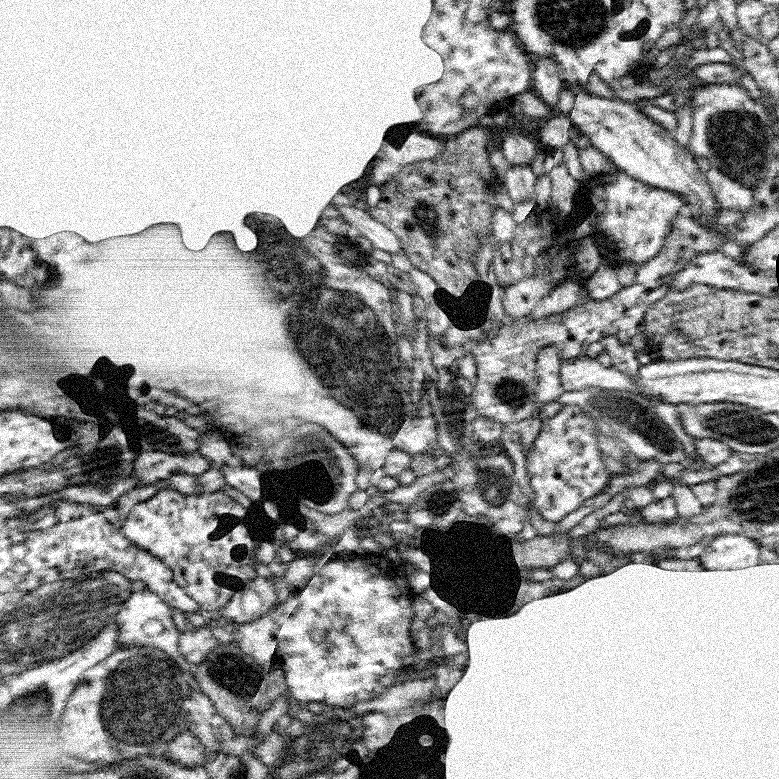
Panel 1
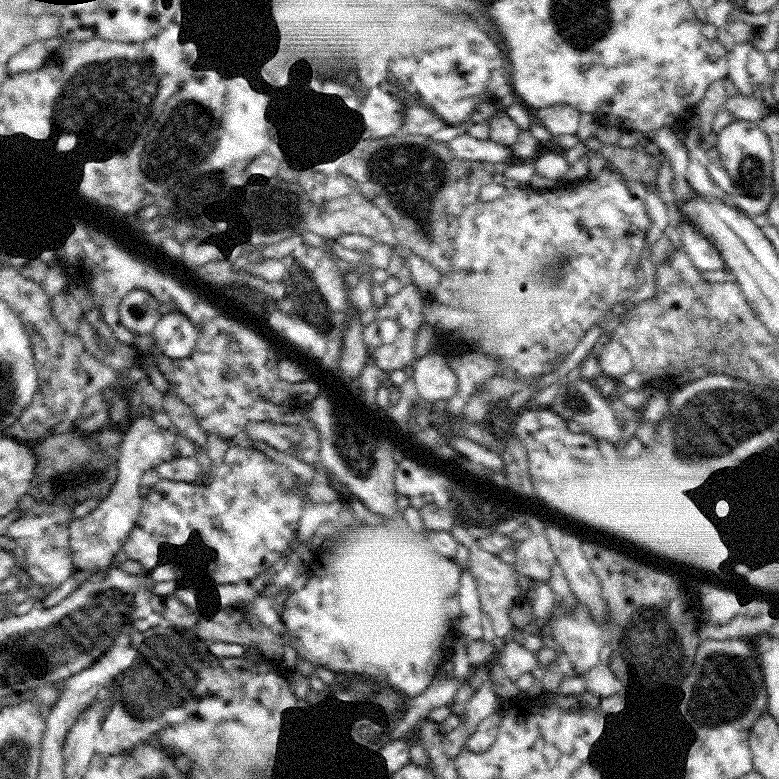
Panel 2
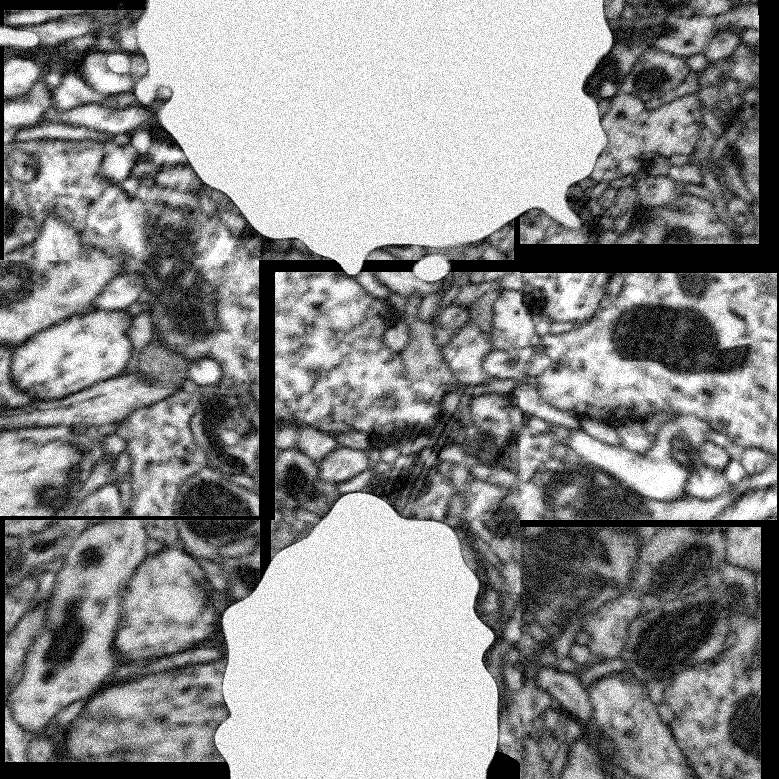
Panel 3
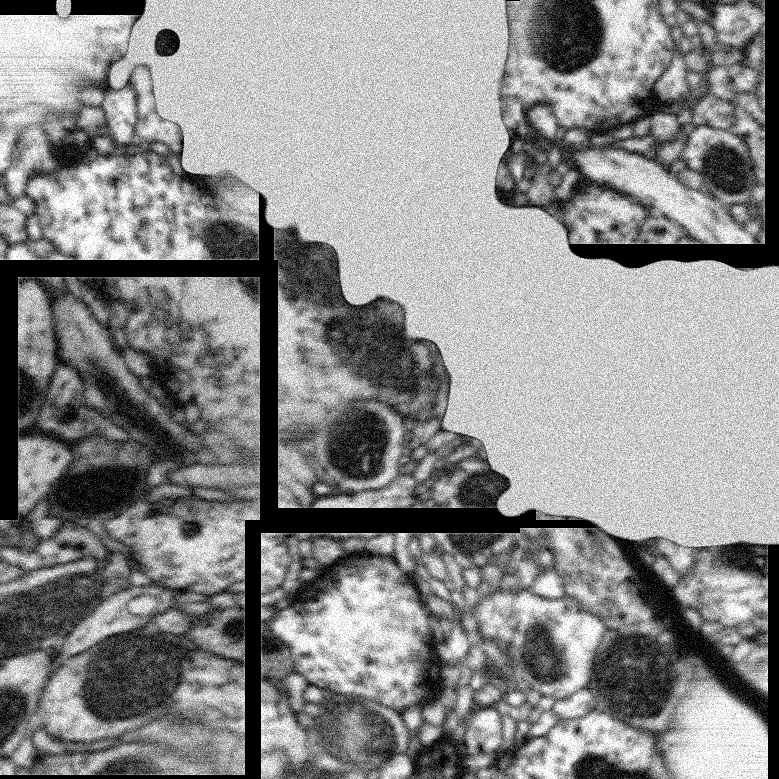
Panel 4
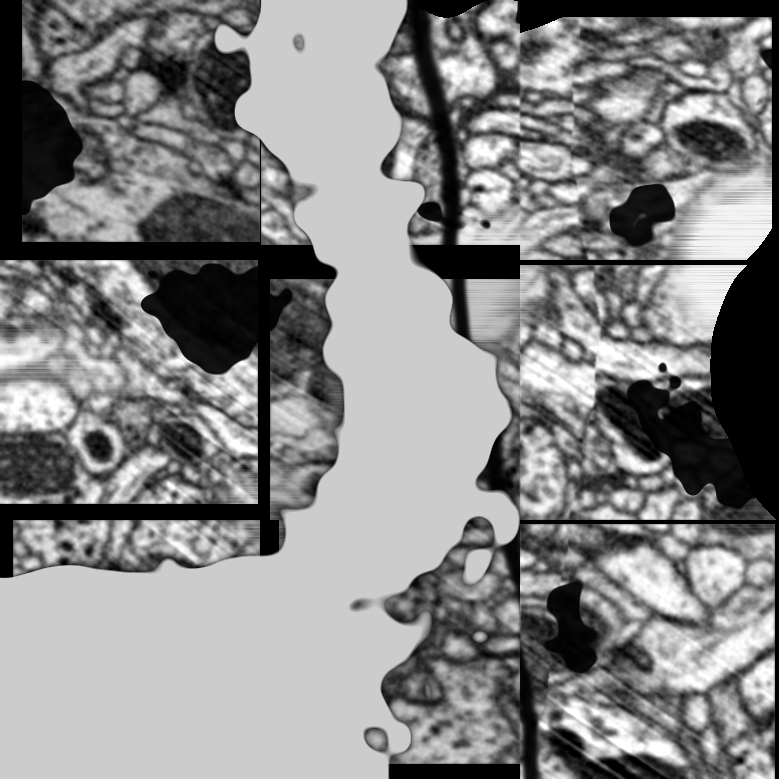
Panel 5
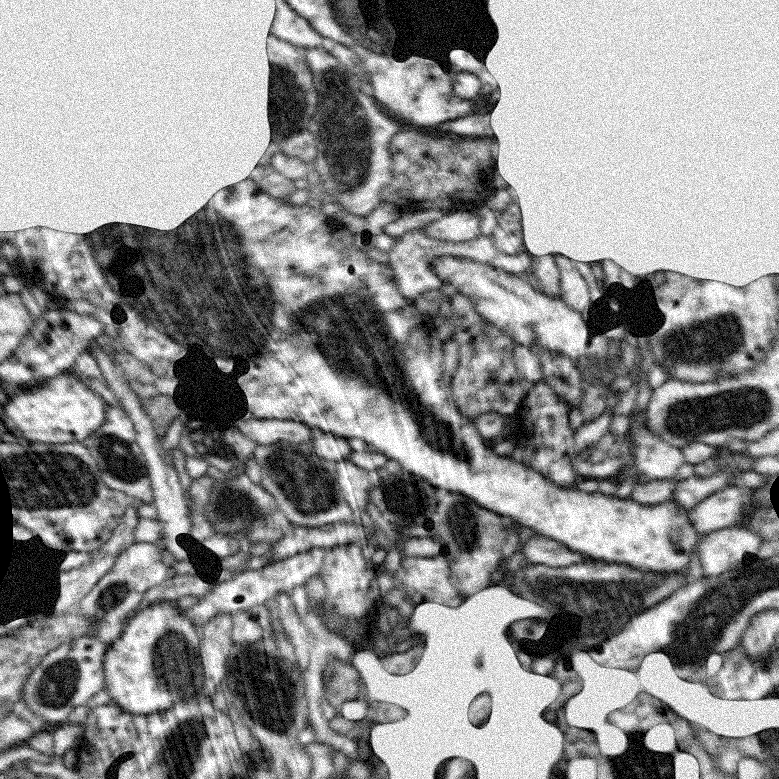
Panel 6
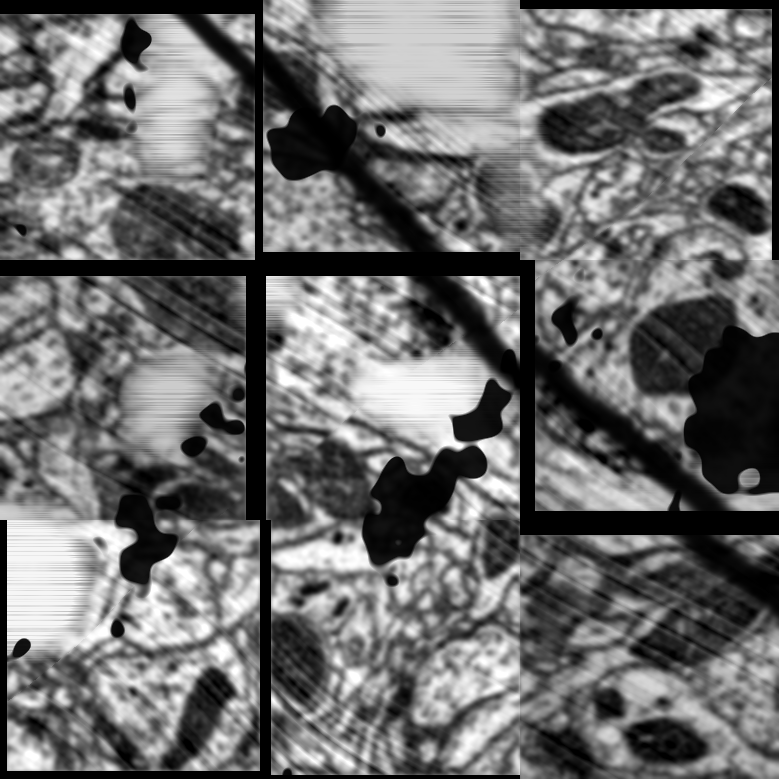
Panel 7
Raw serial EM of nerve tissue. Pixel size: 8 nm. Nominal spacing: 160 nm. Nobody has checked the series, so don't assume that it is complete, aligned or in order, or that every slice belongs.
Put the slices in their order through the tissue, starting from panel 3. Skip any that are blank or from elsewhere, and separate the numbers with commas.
3, 7, 6, 5, 1, 4, 2

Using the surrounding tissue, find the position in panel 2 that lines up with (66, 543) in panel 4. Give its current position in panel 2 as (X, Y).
(89, 553)

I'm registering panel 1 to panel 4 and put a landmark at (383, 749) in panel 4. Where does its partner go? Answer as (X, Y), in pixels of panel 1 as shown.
(369, 751)

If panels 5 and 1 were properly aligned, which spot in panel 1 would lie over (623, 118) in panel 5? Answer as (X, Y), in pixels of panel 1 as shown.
(651, 92)

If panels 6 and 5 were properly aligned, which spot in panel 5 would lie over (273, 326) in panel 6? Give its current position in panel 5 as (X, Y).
(310, 372)

